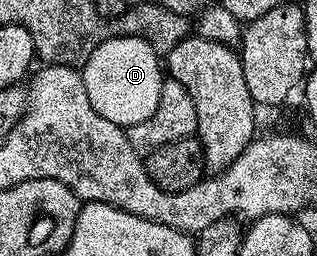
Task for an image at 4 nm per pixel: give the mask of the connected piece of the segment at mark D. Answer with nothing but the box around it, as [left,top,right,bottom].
[81,35,165,128]

